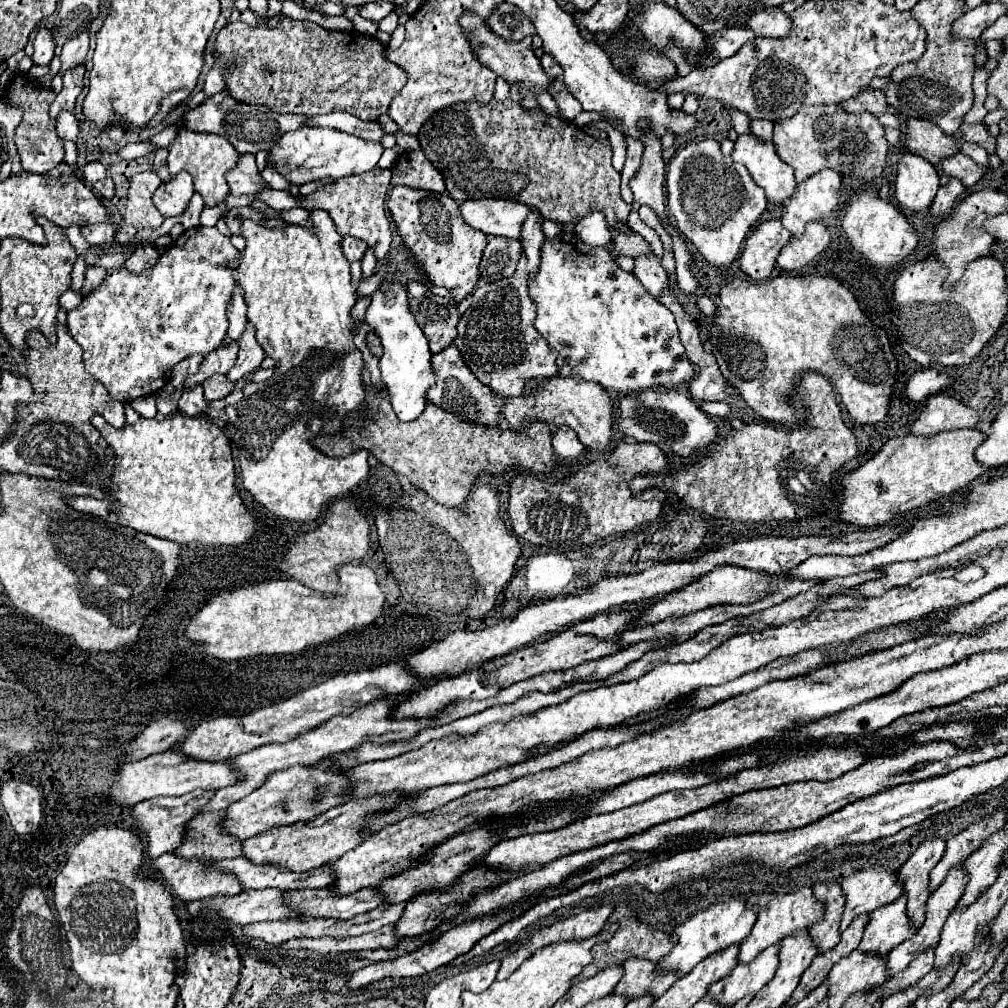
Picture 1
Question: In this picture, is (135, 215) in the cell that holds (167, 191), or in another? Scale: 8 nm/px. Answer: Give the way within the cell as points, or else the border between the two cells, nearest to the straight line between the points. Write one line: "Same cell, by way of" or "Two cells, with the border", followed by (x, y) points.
Two cells, with the border (163, 181), (158, 186), (156, 192), (154, 192), (153, 201), (154, 206), (165, 217)

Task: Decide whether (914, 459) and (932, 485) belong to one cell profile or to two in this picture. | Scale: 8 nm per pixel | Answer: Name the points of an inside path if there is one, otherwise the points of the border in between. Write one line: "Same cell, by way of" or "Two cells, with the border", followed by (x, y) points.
Same cell, by way of (935, 484)

